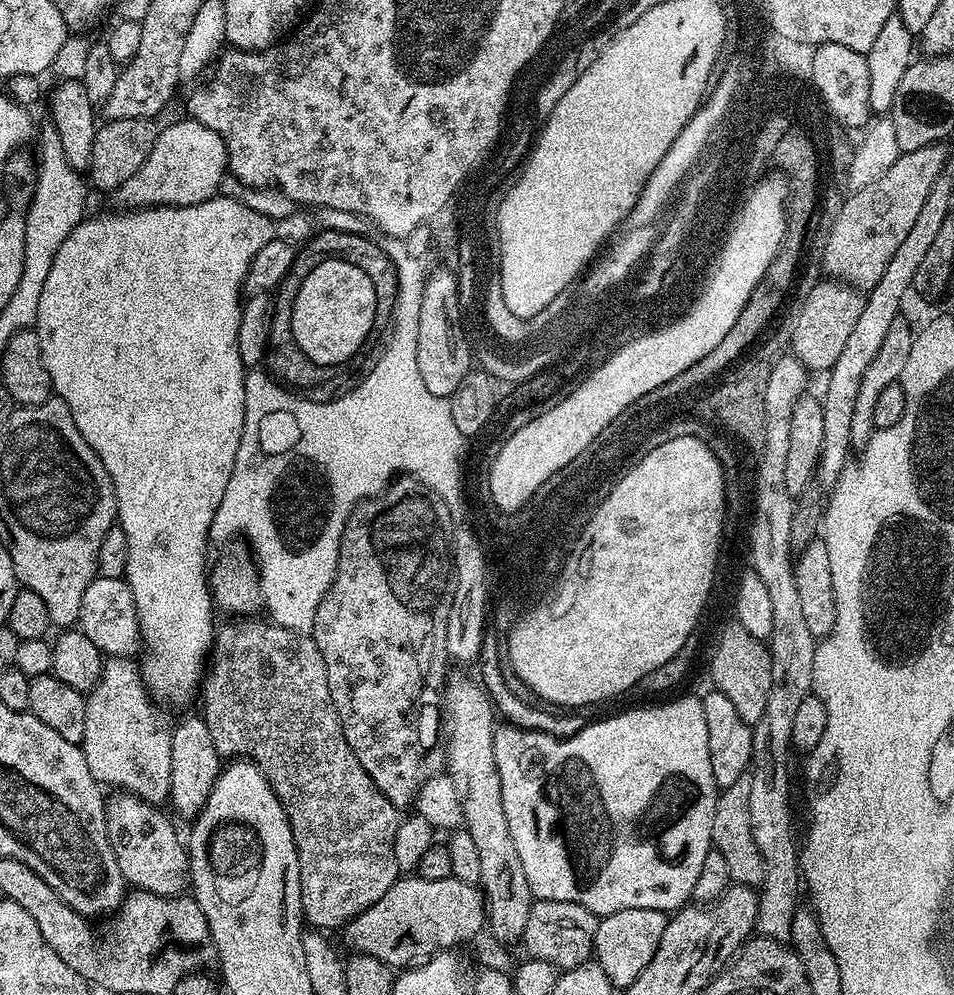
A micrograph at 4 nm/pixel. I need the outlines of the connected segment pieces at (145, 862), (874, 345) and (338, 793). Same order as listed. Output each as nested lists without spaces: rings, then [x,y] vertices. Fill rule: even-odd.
[[[113,791],[107,797],[104,805],[106,816],[106,834],[110,838],[110,846],[114,850],[114,858],[118,858],[118,870],[122,870],[125,881],[133,889],[158,894],[159,896],[178,896],[185,891],[189,883],[188,853],[182,836],[176,833],[176,828],[160,813],[155,804],[147,804],[129,792]]]
[[[906,234],[902,246],[894,250],[894,258],[890,258],[882,278],[878,278],[878,282],[867,293],[862,315],[859,316],[850,339],[846,341],[842,354],[838,354],[838,362],[834,362],[834,366],[827,373],[828,385],[824,388],[824,396],[822,395],[822,450],[814,477],[817,485],[825,484],[825,489],[830,490],[836,485],[842,470],[850,463],[848,452],[853,451],[850,422],[854,419],[858,386],[862,386],[862,378],[866,370],[870,370],[870,362],[874,362],[878,350],[882,350],[882,342],[890,326],[901,315],[900,303],[903,302],[904,295],[910,292],[914,274],[918,274],[922,258],[926,258],[930,246],[934,246],[934,238],[938,238],[938,234]]]
[[[240,618],[236,625],[224,624],[215,629],[212,647],[206,657],[206,671],[202,677],[202,696],[204,692],[204,711],[202,717],[209,727],[210,737],[216,743],[216,748],[221,757],[236,758],[243,754],[258,765],[264,772],[264,777],[270,782],[270,786],[276,792],[276,797],[282,802],[282,806],[288,812],[288,821],[294,834],[294,842],[298,850],[298,862],[300,863],[300,881],[302,882],[302,906],[304,907],[304,919],[313,929],[327,930],[326,928],[339,929],[345,922],[352,920],[358,914],[362,914],[394,882],[398,879],[398,869],[394,862],[394,838],[396,837],[396,825],[398,823],[398,810],[385,798],[382,790],[374,786],[370,774],[366,774],[362,762],[354,758],[354,750],[346,742],[344,728],[340,725],[340,719],[336,713],[334,702],[330,698],[330,686],[326,678],[326,662],[318,650],[311,635],[294,630],[286,630],[281,624],[273,624],[267,619]]]

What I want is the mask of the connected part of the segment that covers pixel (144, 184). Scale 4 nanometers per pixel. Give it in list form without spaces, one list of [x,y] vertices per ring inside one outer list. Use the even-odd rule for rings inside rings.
[[[183,118],[177,124],[172,124],[169,128],[161,127],[156,134],[154,150],[150,150],[150,158],[138,166],[138,174],[133,174],[122,182],[122,186],[117,188],[114,193],[114,199],[117,205],[125,209],[150,208],[153,206],[190,206],[191,204],[201,204],[211,200],[213,196],[220,191],[222,178],[228,172],[228,151],[224,145],[224,140],[210,126],[199,124],[191,118]]]

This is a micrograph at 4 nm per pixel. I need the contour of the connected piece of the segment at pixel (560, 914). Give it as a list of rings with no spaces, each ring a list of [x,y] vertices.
[[[536,900],[526,922],[522,945],[527,955],[534,960],[550,962],[557,970],[567,970],[584,964],[593,955],[592,943],[596,937],[598,917],[586,906],[574,902],[557,900]]]

